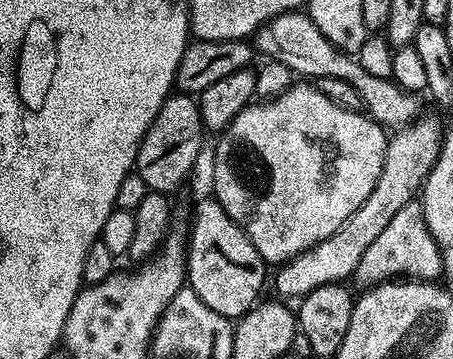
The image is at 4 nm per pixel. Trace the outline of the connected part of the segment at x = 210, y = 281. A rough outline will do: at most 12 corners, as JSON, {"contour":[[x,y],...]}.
{"contour":[[213,198],[194,208],[188,287],[216,314],[259,303],[268,265]]}

